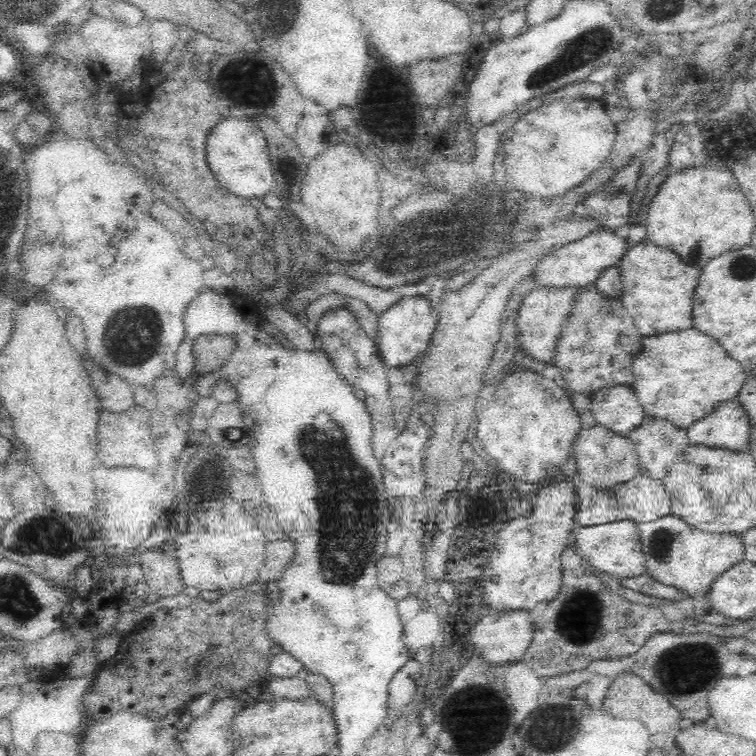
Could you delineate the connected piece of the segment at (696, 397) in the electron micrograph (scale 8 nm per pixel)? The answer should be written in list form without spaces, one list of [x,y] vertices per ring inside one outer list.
[[[690,328],[644,340],[644,350],[634,360],[632,388],[646,414],[684,428],[716,410],[720,402],[736,398],[740,386],[744,386],[744,378],[744,368],[716,340]]]

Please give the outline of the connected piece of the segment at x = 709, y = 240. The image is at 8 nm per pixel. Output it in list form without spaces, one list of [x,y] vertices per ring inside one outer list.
[[[694,166],[678,172],[660,186],[660,192],[645,204],[644,240],[676,250],[688,264],[704,264],[712,256],[748,246],[754,230],[754,214],[730,170],[716,166]]]

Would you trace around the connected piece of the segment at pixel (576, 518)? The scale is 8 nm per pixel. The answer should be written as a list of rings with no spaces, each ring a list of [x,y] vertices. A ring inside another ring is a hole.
[[[576,480],[573,522],[577,527],[600,526],[624,519],[624,511],[612,489],[598,488]]]

